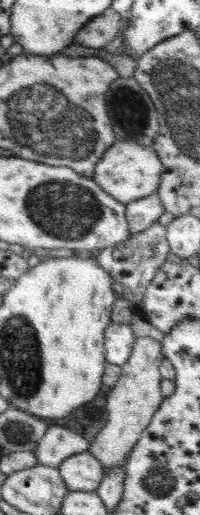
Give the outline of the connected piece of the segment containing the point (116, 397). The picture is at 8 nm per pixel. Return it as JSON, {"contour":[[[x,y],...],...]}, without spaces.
{"contour":[[[149,336],[137,337],[131,356],[121,366],[122,375],[118,378],[116,385],[107,390],[108,422],[102,427],[102,431],[90,441],[87,449],[96,456],[96,459],[99,459],[103,469],[117,467],[117,465],[125,467],[132,448],[137,444],[142,432],[146,430],[165,398],[160,394],[160,381],[163,377],[160,375],[159,367],[162,358],[164,358],[163,347],[156,340]]]}

